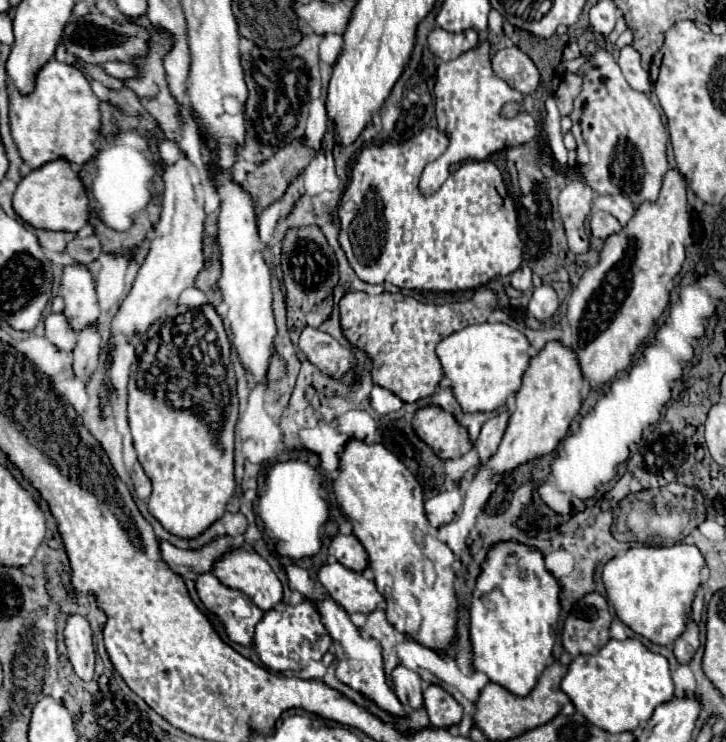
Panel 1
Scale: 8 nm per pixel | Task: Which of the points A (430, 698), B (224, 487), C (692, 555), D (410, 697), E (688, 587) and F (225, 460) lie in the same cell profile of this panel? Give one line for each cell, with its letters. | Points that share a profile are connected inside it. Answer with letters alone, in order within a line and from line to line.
A
B F
C E
D

